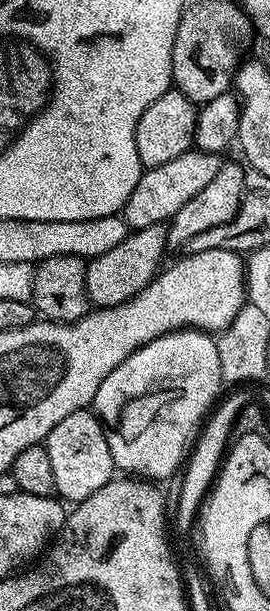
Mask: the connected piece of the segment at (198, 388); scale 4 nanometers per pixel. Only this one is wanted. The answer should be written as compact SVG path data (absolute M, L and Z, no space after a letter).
M197 328L164 334L124 358L100 382L92 405L94 415L106 430L115 469L151 482L166 481L183 467L188 445L204 417L215 407L221 388L224 381L218 341L211 333L199 332Z

